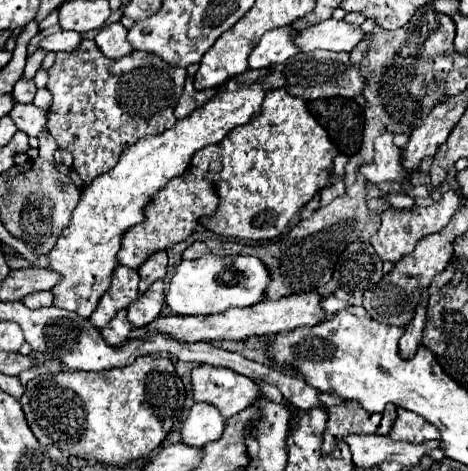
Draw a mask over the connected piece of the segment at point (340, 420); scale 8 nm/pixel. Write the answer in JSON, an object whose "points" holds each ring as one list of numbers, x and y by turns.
{"points":[[342,402,340,406,330,406,328,408,328,422,326,422,326,430,322,434,322,452,330,454,334,450,334,444,340,442,344,436,348,434,388,434,388,430,392,428,396,420,396,406,388,404,384,412,380,414,372,414,366,412,362,406,358,406,356,402]]}

